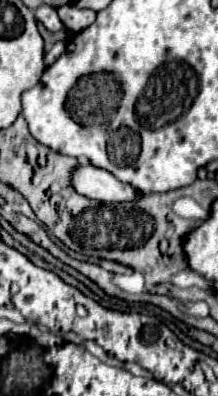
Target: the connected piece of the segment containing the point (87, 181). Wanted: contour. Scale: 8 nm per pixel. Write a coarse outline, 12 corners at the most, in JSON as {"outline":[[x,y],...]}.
{"outline":[[89,164],[73,168],[77,194],[99,202],[129,202],[139,192]]}

